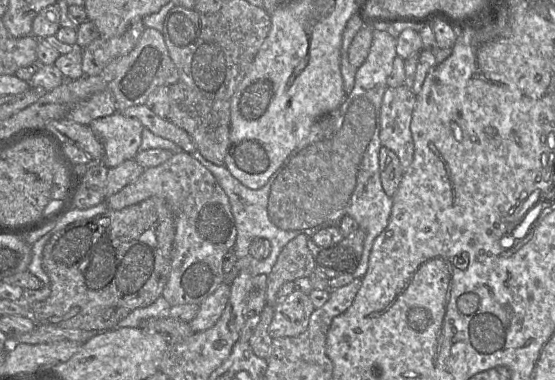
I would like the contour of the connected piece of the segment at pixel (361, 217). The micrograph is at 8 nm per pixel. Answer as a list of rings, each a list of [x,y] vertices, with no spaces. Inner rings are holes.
[[[374,30],[373,41],[369,54],[364,63],[356,70],[354,88],[346,96],[342,104],[327,115],[333,115],[336,120],[336,129],[332,136],[325,136],[319,122],[316,122],[308,137],[302,140],[291,155],[283,161],[281,168],[272,174],[268,182],[260,189],[250,189],[237,180],[225,165],[216,165],[206,160],[197,150],[191,155],[199,160],[216,178],[219,185],[227,194],[234,221],[237,237],[234,251],[238,258],[230,273],[226,274],[225,282],[232,282],[242,271],[250,270],[252,276],[268,275],[274,266],[282,248],[299,234],[312,237],[317,231],[337,226],[341,219],[348,215],[354,218],[359,228],[365,233],[363,252],[372,248],[374,240],[386,228],[391,214],[393,200],[383,190],[379,173],[380,141],[380,113],[387,78],[392,72],[394,59],[397,56],[397,39],[386,32]],[[266,238],[271,243],[271,252],[263,260],[255,261],[249,254],[251,243],[255,239]]]

